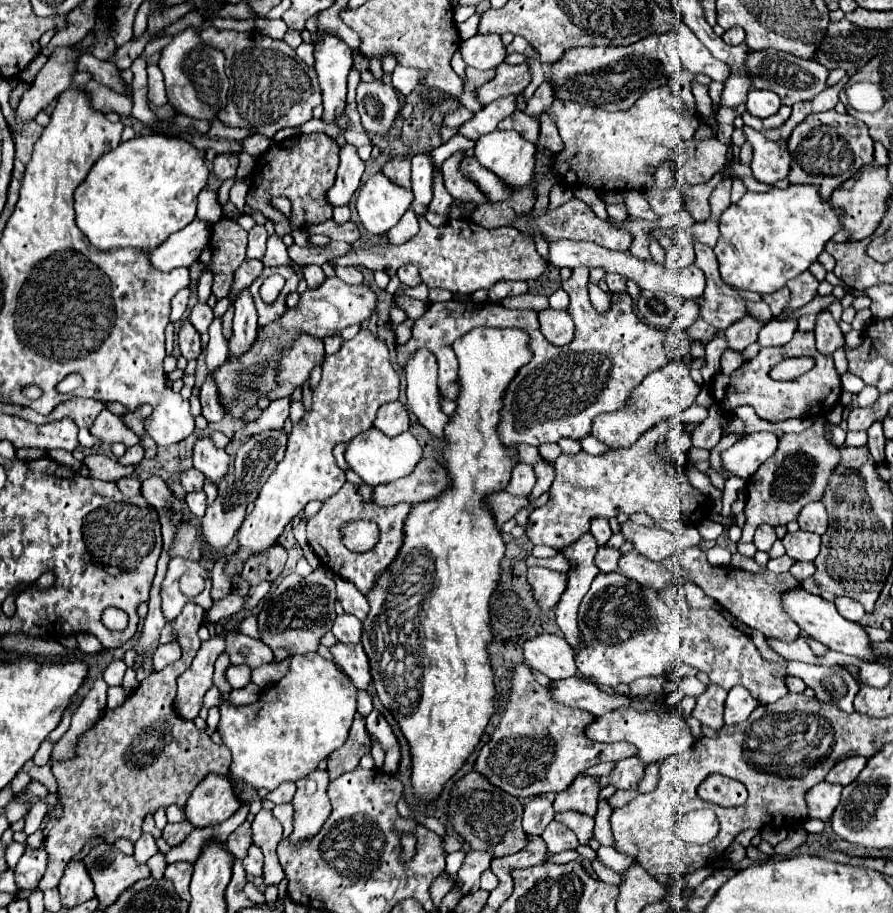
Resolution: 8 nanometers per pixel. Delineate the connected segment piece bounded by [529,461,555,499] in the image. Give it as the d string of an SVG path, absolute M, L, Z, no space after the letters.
M537 461L537 463L533 465L533 469L535 469L539 481L537 481L533 493L529 495L529 499L537 499L541 493L549 491L549 487L551 487L551 483L553 483L553 477L555 477L555 469L553 469L547 461Z

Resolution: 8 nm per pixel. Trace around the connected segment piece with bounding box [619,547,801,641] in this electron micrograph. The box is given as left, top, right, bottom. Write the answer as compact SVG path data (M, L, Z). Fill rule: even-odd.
M691 547L681 551L679 555L673 555L665 561L649 561L647 557L639 555L637 551L629 551L619 559L619 571L627 577L633 577L643 587L653 587L657 591L671 587L671 585L685 585L687 581L699 585L715 603L719 603L723 609L727 609L733 617L737 617L741 623L745 623L751 629L761 631L765 637L777 637L783 641L795 641L799 627L795 621L785 613L781 605L781 595L801 587L801 583L791 573L749 573L735 567L713 567L707 561L707 555L701 547Z

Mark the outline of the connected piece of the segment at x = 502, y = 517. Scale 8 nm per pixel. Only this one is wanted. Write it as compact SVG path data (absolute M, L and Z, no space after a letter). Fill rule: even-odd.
M497 493L489 497L489 505L493 509L493 515L497 519L497 525L501 527L505 521L509 521L511 517L517 515L517 511L527 507L527 497L517 497L511 493Z

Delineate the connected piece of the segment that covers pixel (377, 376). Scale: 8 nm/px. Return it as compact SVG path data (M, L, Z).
M361 329L349 341L343 341L335 355L325 357L321 381L313 389L311 411L305 411L301 421L293 425L283 461L269 475L255 499L255 509L245 517L237 533L239 549L231 555L225 569L229 575L237 575L247 557L275 545L285 525L293 521L309 501L325 501L343 487L345 471L337 467L333 447L337 443L349 443L355 435L371 429L377 409L383 403L397 401L399 393L399 375L391 365L389 349L385 341L367 329Z

